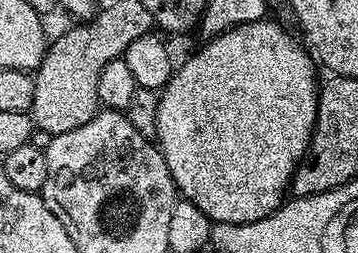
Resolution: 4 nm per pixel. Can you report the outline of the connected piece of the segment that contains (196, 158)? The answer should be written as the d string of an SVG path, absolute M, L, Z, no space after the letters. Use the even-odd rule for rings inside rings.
M263 19L250 21L246 25L235 25L233 29L225 29L218 36L209 38L203 49L196 50L183 65L181 62L175 68L174 74L170 76L170 82L160 90L159 97L162 98L159 99L158 110L154 113L154 129L158 132L157 147L168 163L168 171L174 180L175 190L185 200L200 207L200 211L204 211L204 215L208 215L214 223L236 223L237 225L256 223L277 211L278 206L283 204L287 196L290 180L294 178L296 167L302 162L306 148L310 145L310 136L314 133L320 88L320 77L314 74L315 58L311 56L307 46L301 40L298 42L288 30L281 29L276 22L270 20Z

